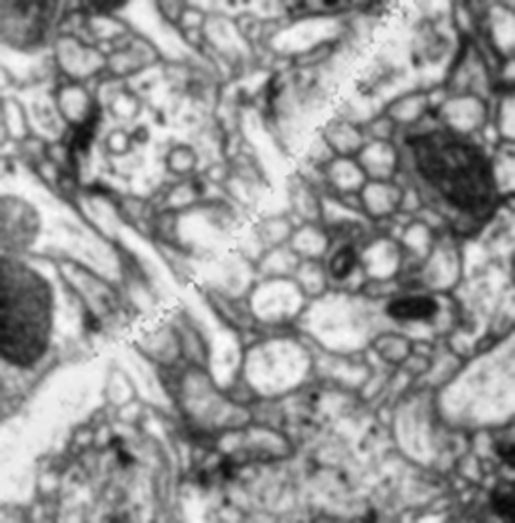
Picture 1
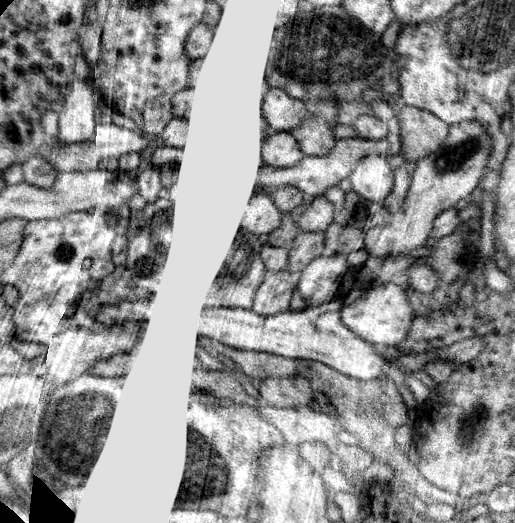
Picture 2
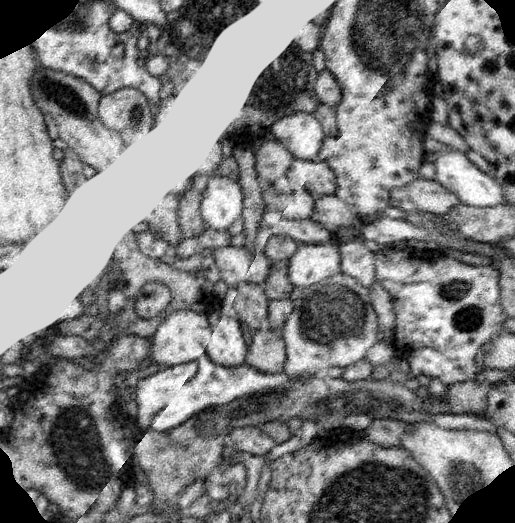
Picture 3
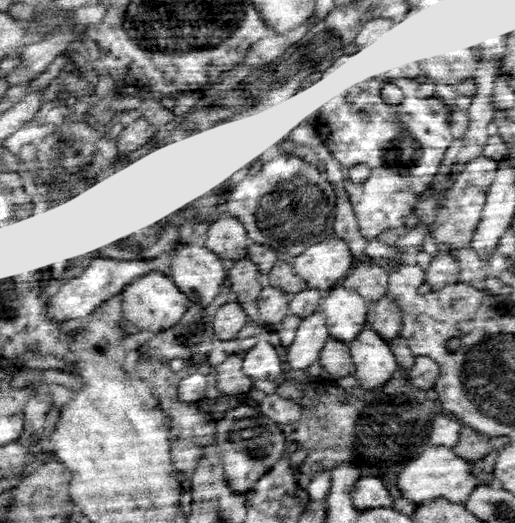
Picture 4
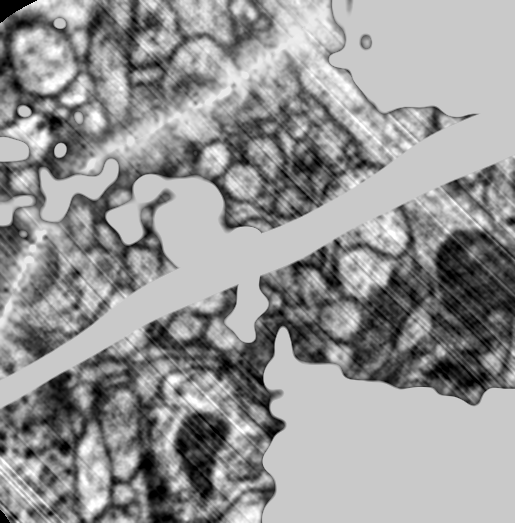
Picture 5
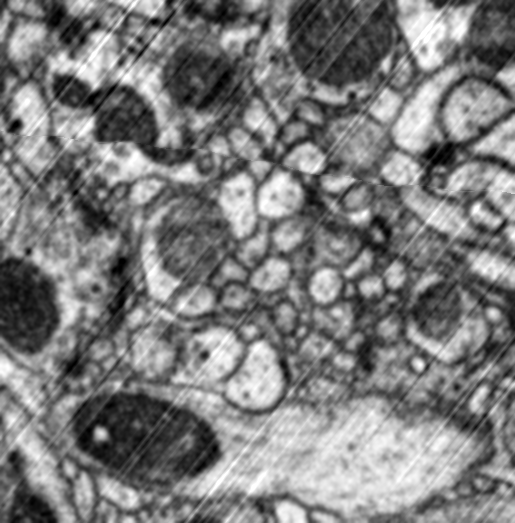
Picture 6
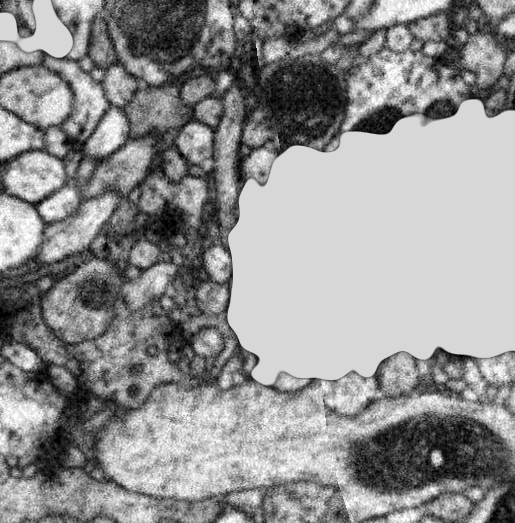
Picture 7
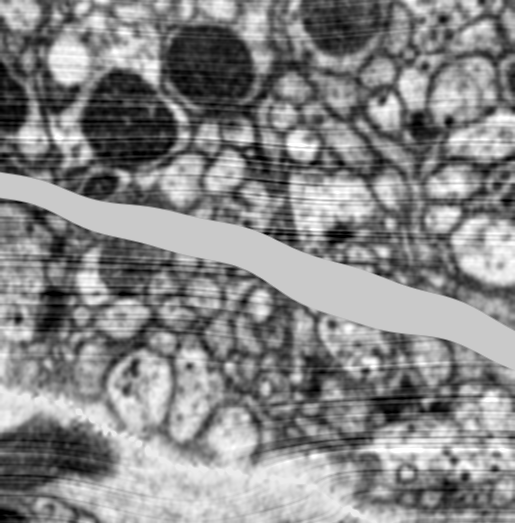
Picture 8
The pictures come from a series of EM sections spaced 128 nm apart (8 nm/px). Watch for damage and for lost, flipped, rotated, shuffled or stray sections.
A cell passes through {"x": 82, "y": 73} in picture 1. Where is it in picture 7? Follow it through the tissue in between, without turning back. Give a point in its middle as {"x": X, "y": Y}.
{"x": 483, "y": 56}

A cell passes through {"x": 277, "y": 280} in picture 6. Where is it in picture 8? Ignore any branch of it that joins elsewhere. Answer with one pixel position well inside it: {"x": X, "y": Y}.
{"x": 205, "y": 296}

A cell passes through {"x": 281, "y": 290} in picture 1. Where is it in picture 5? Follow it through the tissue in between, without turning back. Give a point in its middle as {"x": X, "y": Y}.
{"x": 361, "y": 272}

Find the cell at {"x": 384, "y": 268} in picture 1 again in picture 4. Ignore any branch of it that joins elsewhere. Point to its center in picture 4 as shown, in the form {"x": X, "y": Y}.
{"x": 259, "y": 363}

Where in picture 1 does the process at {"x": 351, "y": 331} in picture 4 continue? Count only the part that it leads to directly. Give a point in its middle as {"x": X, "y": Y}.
{"x": 346, "y": 174}

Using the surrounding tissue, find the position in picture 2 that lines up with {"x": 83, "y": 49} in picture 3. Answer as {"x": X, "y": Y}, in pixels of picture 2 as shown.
{"x": 475, "y": 75}

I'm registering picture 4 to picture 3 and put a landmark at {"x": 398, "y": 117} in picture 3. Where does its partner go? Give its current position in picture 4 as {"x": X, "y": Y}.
{"x": 487, "y": 330}

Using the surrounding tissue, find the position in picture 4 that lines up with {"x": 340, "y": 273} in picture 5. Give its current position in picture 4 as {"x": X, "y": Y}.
{"x": 207, "y": 269}

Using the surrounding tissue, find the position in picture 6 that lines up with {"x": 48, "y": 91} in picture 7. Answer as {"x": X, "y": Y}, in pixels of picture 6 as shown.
{"x": 441, "y": 108}

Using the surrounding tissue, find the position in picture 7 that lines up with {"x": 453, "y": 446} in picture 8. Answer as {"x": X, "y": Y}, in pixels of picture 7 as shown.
{"x": 46, "y": 421}

